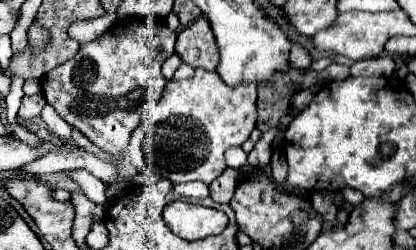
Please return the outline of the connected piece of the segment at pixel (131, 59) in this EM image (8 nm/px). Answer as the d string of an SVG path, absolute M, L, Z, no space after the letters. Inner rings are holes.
M139 17L123 19L115 23L113 31L81 45L73 59L55 67L41 79L45 99L61 119L79 129L93 145L117 161L127 149L141 113L161 99L167 83L161 75L161 65L173 53L175 37L177 35L165 21Z

